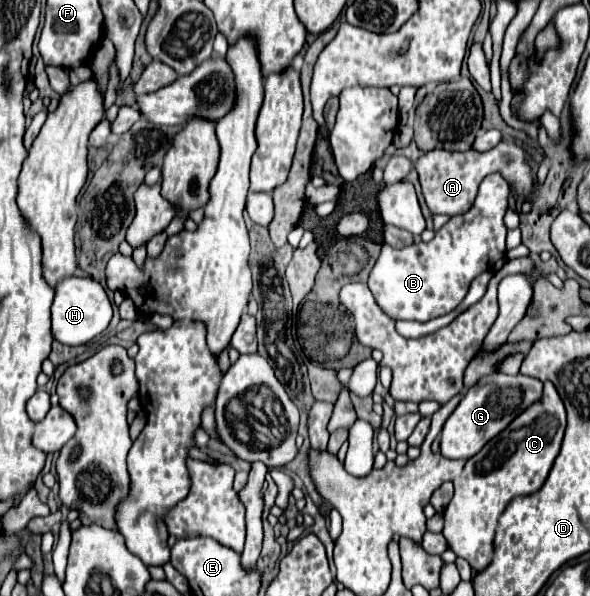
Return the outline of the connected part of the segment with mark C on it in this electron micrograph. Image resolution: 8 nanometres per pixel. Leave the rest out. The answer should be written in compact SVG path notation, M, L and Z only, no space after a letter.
M544 381L540 401L526 407L496 439L490 439L480 453L466 461L464 473L454 479L454 497L444 509L444 537L452 551L466 559L472 569L482 571L494 555L494 531L506 505L518 495L536 493L560 451L566 427L564 403L550 381Z

